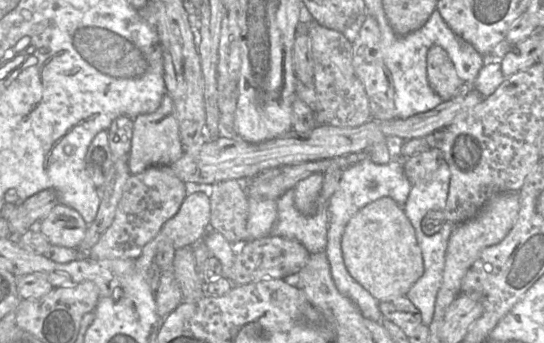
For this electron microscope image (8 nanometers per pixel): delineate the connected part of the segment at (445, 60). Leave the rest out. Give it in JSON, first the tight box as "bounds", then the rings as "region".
{"bounds":[427,46,465,100],"region":[[[432,46],[427,53],[427,78],[431,88],[444,100],[450,100],[458,88],[465,84],[456,71],[449,54],[441,46]]]}

